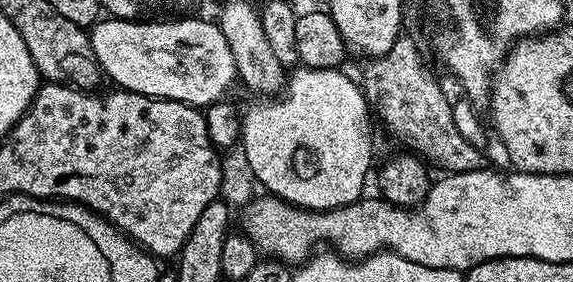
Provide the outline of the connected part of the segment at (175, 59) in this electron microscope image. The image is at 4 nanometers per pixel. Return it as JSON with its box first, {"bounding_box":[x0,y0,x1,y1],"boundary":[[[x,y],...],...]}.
{"bounding_box":[90,18,238,110],"boundary":[[[101,18],[92,25],[90,35],[92,37],[92,57],[100,65],[100,71],[105,77],[113,80],[117,89],[126,92],[137,92],[143,96],[151,96],[153,100],[177,100],[183,104],[191,104],[193,108],[201,110],[209,104],[225,99],[229,95],[228,87],[237,83],[238,77],[234,66],[234,54],[230,54],[230,42],[226,42],[226,34],[222,34],[219,23],[208,20],[184,20],[188,18],[176,18],[180,20],[156,20],[160,18],[137,18],[135,20],[121,20],[119,18]]]}

